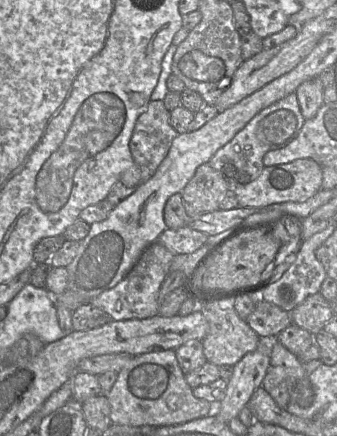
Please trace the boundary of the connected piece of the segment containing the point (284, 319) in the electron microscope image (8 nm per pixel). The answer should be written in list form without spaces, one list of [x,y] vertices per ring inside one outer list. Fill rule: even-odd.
[[[261,301],[255,305],[255,309],[246,319],[246,323],[259,337],[277,337],[292,323],[292,319],[289,312],[279,306]]]

